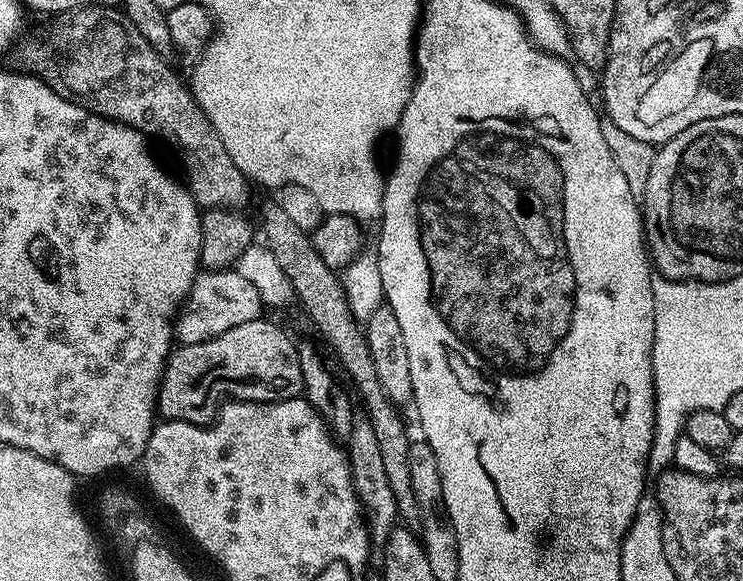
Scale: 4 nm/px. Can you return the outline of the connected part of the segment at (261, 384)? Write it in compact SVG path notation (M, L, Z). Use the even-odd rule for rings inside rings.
M261 318L242 322L226 334L218 334L206 342L180 344L168 357L164 376L160 379L160 393L156 396L159 415L164 420L207 426L216 418L225 401L249 400L255 404L272 404L275 400L295 400L304 391L302 366L298 362L297 345L272 320Z

